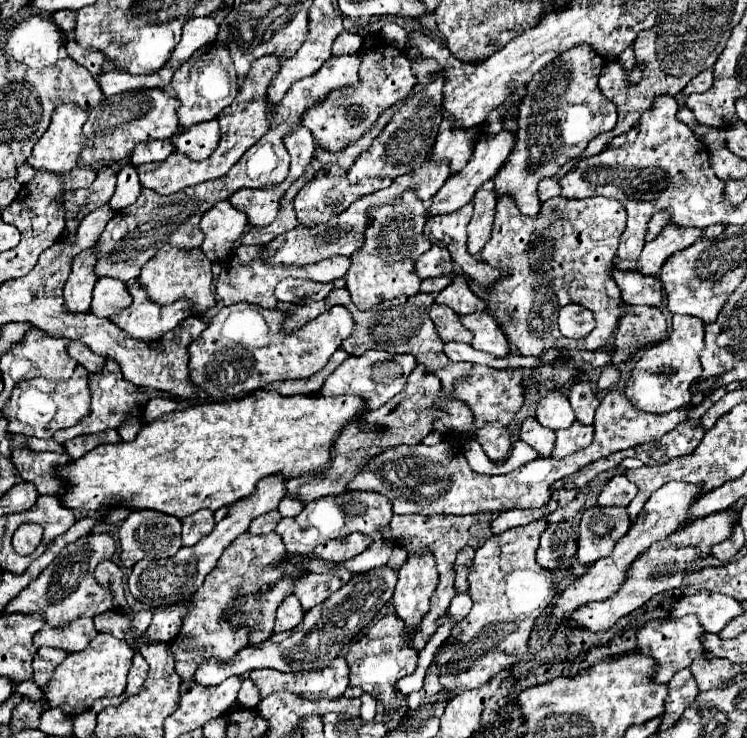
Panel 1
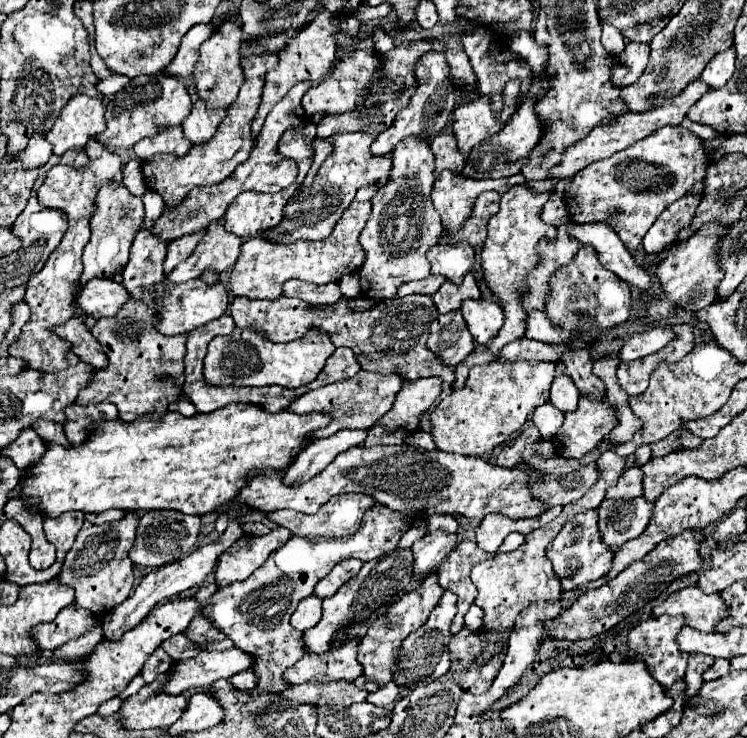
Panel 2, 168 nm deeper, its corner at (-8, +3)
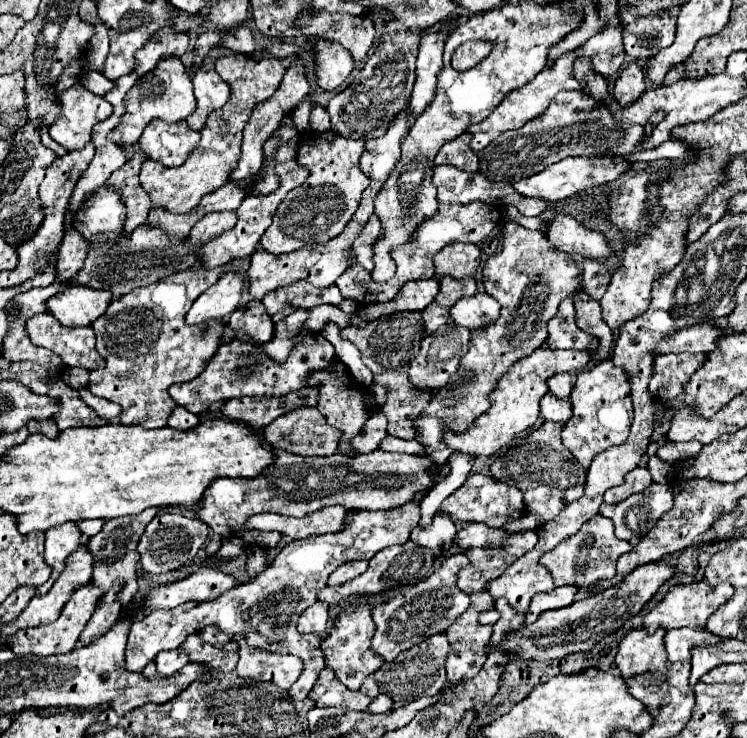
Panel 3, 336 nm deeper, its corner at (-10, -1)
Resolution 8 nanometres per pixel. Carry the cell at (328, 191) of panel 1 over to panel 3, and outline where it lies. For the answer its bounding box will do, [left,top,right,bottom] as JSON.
[260,132,370,254]

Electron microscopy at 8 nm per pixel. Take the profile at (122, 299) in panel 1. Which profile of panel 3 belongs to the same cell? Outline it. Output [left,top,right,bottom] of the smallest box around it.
[48,284,110,326]

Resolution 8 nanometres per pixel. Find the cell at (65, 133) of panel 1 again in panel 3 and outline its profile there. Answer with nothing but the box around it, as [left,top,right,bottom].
[50,84,112,150]

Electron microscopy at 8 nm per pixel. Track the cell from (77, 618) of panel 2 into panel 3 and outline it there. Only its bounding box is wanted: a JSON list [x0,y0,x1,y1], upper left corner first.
[8,586,100,656]

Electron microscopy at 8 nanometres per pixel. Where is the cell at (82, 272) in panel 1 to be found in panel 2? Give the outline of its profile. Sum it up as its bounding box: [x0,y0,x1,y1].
[82,182,144,282]

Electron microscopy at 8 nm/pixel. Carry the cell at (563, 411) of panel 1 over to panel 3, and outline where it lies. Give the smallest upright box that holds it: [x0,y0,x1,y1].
[548,374,572,400]

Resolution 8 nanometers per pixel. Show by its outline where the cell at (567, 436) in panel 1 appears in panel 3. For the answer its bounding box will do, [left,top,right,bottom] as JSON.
[562,360,632,468]

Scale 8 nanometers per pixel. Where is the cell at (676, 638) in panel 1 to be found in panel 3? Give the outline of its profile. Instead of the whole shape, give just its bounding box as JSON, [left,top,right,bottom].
[616,628,668,678]

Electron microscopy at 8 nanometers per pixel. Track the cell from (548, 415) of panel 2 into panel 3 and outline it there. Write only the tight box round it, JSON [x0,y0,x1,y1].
[540,394,572,424]

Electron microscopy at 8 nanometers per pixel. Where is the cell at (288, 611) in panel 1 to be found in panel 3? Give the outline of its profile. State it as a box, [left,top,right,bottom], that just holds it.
[298,602,328,636]

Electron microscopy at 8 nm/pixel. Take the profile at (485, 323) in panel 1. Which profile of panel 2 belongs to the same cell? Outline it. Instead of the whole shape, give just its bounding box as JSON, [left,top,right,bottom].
[462,300,504,344]

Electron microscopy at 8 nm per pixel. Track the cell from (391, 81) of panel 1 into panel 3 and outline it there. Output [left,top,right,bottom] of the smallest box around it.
[314,38,354,90]

